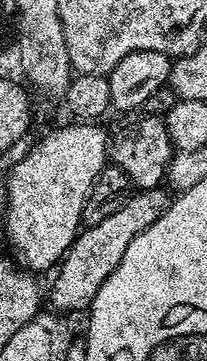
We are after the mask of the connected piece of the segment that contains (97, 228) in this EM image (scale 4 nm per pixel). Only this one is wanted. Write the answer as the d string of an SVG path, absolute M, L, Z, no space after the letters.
M166 187L145 188L136 191L127 204L117 210L117 214L109 214L109 218L84 227L54 273L55 281L51 284L52 306L59 312L82 313L90 309L91 299L95 297L97 290L101 290L105 278L109 278L109 274L113 274L113 270L121 266L121 258L129 247L129 242L133 242L133 238L137 238L141 230L149 230L149 226L153 226L153 222L161 218L172 199L172 193Z

